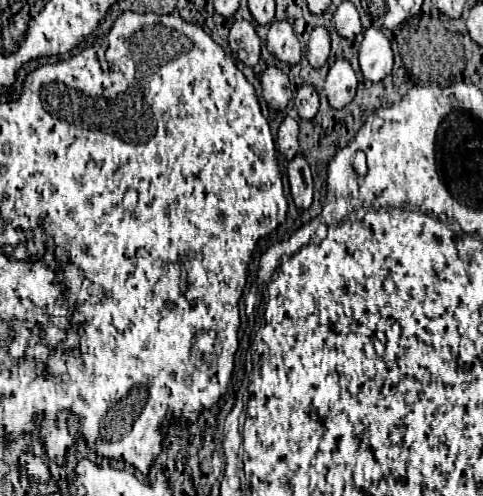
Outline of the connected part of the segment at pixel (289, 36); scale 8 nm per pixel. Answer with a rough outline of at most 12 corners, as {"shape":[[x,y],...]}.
{"shape":[[287,20],[273,22],[267,50],[297,64],[301,44]]}

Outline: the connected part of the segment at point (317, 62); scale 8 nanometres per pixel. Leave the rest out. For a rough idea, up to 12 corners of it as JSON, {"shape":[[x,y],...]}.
{"shape":[[317,26],[307,42],[307,60],[321,68],[329,58],[327,28]]}

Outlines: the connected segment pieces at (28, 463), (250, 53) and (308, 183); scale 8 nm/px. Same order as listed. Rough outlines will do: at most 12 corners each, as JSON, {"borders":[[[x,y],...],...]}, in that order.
{"borders":[[[23,454],[23,474],[47,480],[49,472],[39,458]],[[235,20],[229,46],[237,60],[255,66],[261,40],[247,20]],[[301,154],[289,162],[287,176],[295,206],[307,210],[313,178]]]}

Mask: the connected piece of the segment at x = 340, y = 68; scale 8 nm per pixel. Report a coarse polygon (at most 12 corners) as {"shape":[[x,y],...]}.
{"shape":[[337,60],[325,82],[333,108],[347,106],[357,90],[349,60]]}

